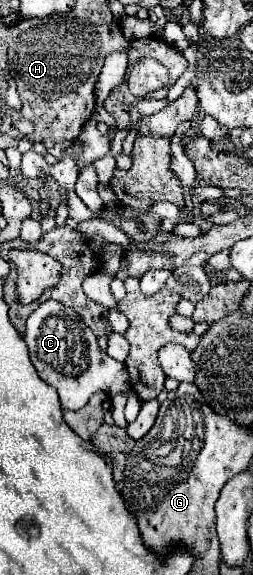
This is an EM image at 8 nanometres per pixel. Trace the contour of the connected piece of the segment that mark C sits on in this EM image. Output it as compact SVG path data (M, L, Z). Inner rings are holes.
M58 301L42 303L26 321L24 341L30 351L32 365L36 367L42 381L52 385L62 401L62 409L80 409L96 391L106 391L110 395L126 393L130 389L128 369L122 361L112 359L100 349L92 329L84 325L80 315L60 305ZM88 335L88 339L84 337Z

